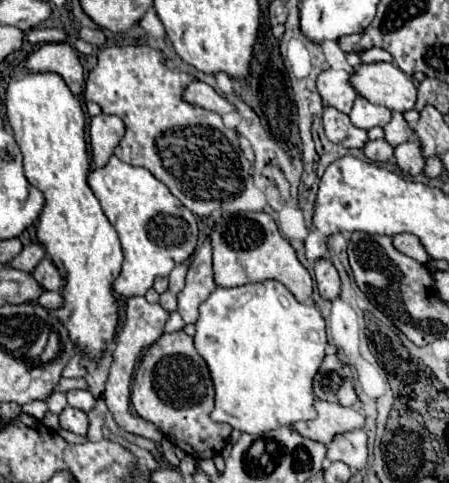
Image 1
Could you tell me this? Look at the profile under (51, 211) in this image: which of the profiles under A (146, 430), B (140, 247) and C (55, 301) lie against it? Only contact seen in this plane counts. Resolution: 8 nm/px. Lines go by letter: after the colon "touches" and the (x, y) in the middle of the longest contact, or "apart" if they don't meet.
A: touches (116, 333)
B: touches (114, 229)
C: touches (62, 304)

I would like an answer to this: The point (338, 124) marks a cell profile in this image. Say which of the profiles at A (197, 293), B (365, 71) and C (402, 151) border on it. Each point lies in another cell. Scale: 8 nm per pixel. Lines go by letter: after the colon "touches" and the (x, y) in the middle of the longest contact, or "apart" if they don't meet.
A: apart
B: apart
C: apart

